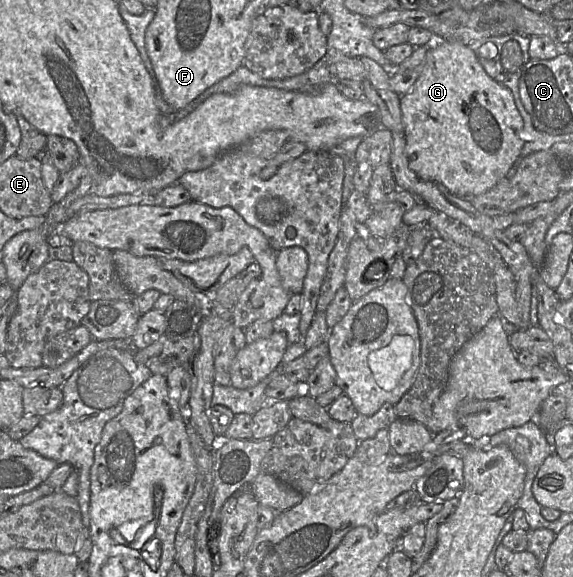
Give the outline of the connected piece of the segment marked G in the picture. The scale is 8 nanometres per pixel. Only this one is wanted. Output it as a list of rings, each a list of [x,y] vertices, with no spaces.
[[[435,40],[432,45],[428,46],[423,71],[411,90],[400,97],[400,107],[404,124],[406,153],[410,169],[416,173],[419,179],[439,182],[452,194],[461,198],[472,198],[493,188],[501,179],[507,176],[507,173],[520,155],[524,145],[523,140],[521,140],[521,131],[524,126],[524,121],[516,107],[512,92],[487,74],[479,62],[476,53],[469,45],[457,41]]]

